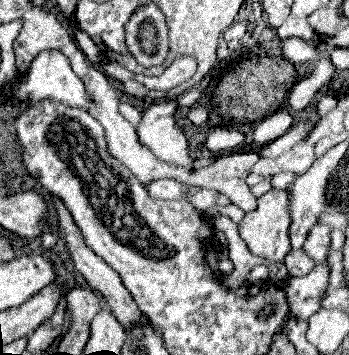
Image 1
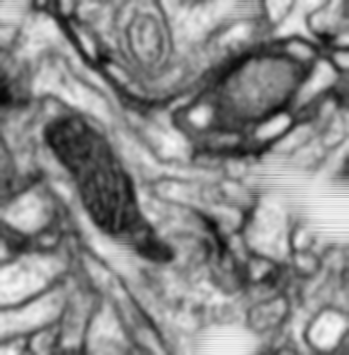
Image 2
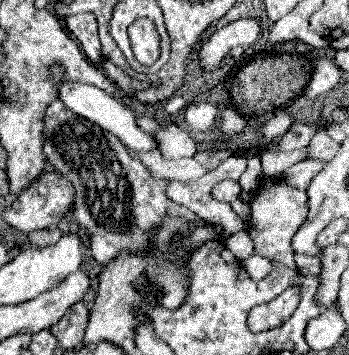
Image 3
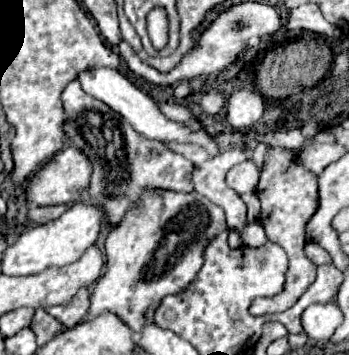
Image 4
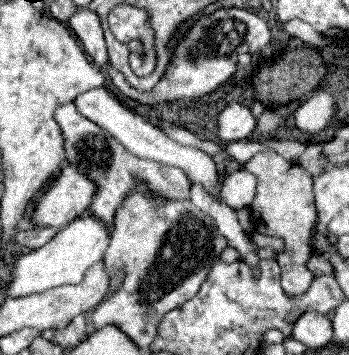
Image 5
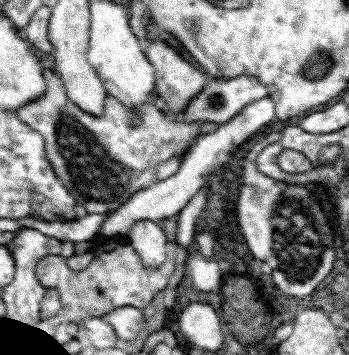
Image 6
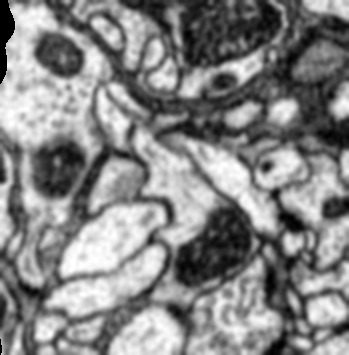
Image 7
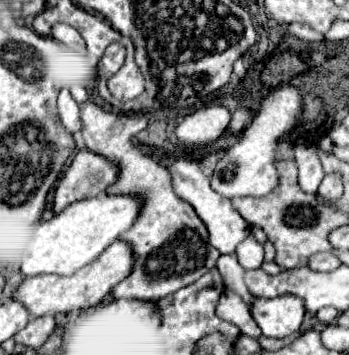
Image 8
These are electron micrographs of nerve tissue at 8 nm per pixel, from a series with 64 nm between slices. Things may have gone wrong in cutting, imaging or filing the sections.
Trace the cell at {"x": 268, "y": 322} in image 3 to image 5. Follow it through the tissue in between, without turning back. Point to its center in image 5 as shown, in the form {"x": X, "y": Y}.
{"x": 284, "y": 207}

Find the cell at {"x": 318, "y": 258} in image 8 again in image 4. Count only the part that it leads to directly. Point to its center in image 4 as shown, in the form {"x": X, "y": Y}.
{"x": 320, "y": 257}

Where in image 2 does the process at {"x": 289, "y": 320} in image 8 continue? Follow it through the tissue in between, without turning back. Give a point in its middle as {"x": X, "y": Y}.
{"x": 330, "y": 328}

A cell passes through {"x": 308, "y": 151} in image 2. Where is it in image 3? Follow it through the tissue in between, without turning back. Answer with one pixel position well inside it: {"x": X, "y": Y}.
{"x": 322, "y": 148}

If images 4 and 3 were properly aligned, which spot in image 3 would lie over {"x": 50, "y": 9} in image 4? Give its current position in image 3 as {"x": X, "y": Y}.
{"x": 35, "y": 31}

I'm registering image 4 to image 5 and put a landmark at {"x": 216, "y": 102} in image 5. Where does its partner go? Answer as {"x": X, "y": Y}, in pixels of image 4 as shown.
{"x": 228, "y": 88}

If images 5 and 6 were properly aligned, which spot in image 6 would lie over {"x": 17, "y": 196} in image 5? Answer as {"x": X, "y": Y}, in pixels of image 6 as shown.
{"x": 185, "y": 13}

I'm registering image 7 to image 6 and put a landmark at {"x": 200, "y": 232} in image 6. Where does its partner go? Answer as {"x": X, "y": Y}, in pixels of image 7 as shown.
{"x": 247, "y": 125}

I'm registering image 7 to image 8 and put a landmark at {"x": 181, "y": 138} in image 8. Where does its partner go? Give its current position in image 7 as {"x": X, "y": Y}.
{"x": 222, "y": 132}

